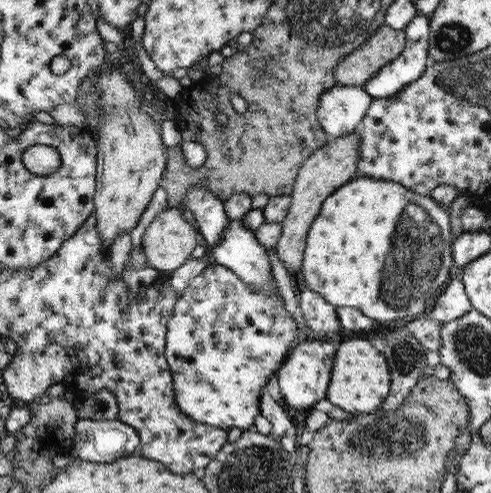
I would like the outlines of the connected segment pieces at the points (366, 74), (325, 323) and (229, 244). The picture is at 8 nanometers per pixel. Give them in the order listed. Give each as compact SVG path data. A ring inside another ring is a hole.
M384 24L362 46L336 65L336 82L342 86L364 86L383 67L400 56L406 42L404 31Z
M302 289L298 296L302 317L306 321L310 336L339 339L340 321L336 308L313 290Z
M228 219L229 227L222 241L210 251L211 262L231 268L240 280L251 286L256 294L266 288L272 274L270 258L255 230L244 226L244 220Z

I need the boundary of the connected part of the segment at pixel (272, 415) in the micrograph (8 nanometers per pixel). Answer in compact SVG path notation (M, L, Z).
M272 377L263 386L263 391L259 396L259 407L262 409L262 416L265 416L274 424L270 436L277 441L292 426L292 421L286 416L286 412L282 408L282 400L277 380L275 377Z

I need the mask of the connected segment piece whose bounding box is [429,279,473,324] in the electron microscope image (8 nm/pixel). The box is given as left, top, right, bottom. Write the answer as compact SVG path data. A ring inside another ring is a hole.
M450 279L444 290L444 296L439 296L436 304L433 304L433 308L429 310L429 316L440 324L446 324L446 322L452 322L452 320L464 316L471 309L473 307L462 281Z

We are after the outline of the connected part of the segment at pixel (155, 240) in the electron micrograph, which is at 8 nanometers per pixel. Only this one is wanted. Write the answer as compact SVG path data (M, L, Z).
M176 207L158 214L145 233L142 247L148 264L167 274L188 261L198 244L194 226L186 222L182 210Z

